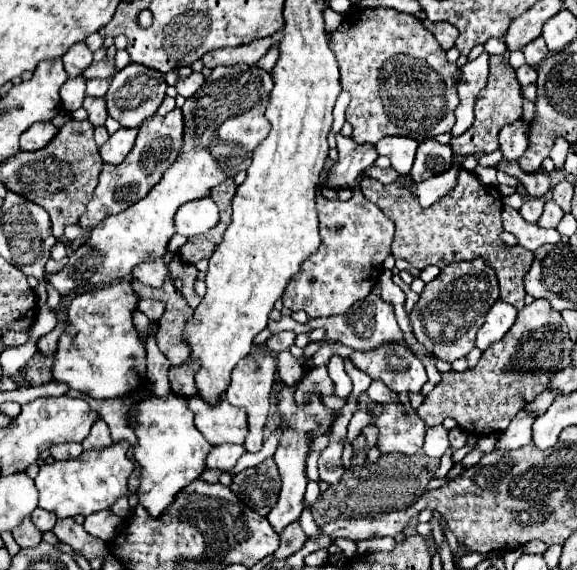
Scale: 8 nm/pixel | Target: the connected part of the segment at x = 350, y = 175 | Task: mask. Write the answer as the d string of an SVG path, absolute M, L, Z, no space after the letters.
M337 135L337 151L339 159L331 167L327 175L327 185L331 189L349 187L355 183L359 173L363 173L367 167L371 167L377 159L377 151L371 145L357 145L349 137Z

